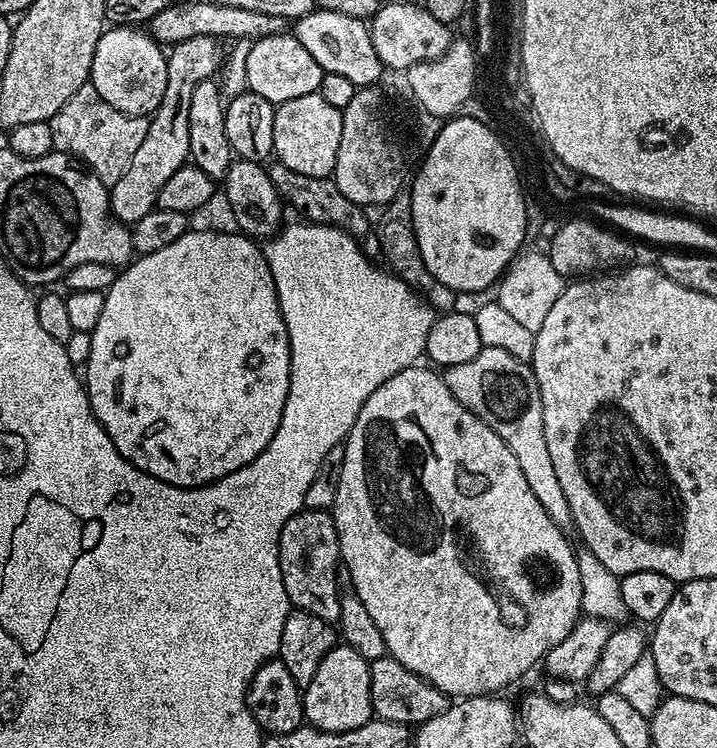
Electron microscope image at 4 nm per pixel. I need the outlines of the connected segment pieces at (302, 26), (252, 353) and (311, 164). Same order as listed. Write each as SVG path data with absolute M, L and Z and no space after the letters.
M316 8L295 21L294 35L302 46L306 46L310 58L318 62L324 72L342 74L342 78L350 78L357 86L372 86L376 79L386 72L384 63L378 58L378 50L374 50L374 42L370 38L370 27L365 21L350 18L350 14L334 14L325 8Z
M189 230L186 234L182 234L182 238L170 242L170 246L162 246L162 250L154 250L154 254L137 255L104 292L102 318L98 318L98 326L94 326L91 333L90 356L86 365L86 371L88 371L86 387L88 401L98 422L106 430L106 434L110 434L110 442L114 442L122 458L138 466L138 470L162 482L170 482L176 488L200 488L203 484L214 484L223 476L228 476L234 470L254 462L258 454L262 454L262 450L268 448L270 438L274 438L282 422L282 410L286 406L286 398L290 390L290 370L292 369L290 338L286 330L286 322L282 318L268 260L264 257L261 245L255 239L239 231L231 231Z
M311 92L310 94L302 94L302 98L290 98L286 102L276 105L276 113L274 114L274 146L272 147L275 159L279 163L286 165L290 170L294 170L298 174L306 174L309 178L328 178L331 177L333 170L338 162L338 146L344 144L344 113L341 109L330 106L330 102L326 102L326 98L322 98L319 92Z

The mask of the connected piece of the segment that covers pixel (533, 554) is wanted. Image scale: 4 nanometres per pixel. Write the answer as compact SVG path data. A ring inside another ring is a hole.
M413 366L394 374L362 406L354 426L348 432L348 438L344 441L344 461L340 467L340 481L338 482L338 494L336 502L330 511L336 529L338 530L338 542L340 543L340 558L343 571L348 572L352 579L352 588L360 599L359 607L370 618L382 633L382 638L388 647L387 655L393 656L402 666L412 669L424 679L429 680L436 688L441 688L452 698L467 698L469 696L487 696L499 693L499 688L515 682L519 676L524 676L535 664L539 665L550 650L554 650L556 644L560 644L576 625L576 621L582 616L582 578L576 561L577 549L567 540L565 529L559 528L550 518L550 514L542 508L542 502L534 496L534 490L530 490L525 475L522 474L522 466L518 466L518 458L506 446L482 418L478 418L446 386L443 375L431 367L420 368ZM452 512L464 520L464 528L476 536L476 544L480 544L480 552L484 552L484 564L492 568L492 572L466 572L464 566L460 568L458 552L454 546L454 538L450 532Z

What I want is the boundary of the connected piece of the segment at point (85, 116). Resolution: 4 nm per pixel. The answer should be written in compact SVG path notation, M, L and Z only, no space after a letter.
M92 83L82 85L54 114L50 121L52 133L54 134L53 149L58 152L67 152L70 156L75 156L103 182L111 186L126 174L126 170L132 161L134 150L138 150L142 138L146 138L149 117L128 116L122 110L114 110L94 90Z

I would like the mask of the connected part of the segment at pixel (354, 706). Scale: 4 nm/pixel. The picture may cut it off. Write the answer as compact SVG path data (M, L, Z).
M337 643L318 666L314 678L303 689L304 718L311 727L323 732L358 730L373 719L372 694L370 692L370 662L358 654L349 644Z

